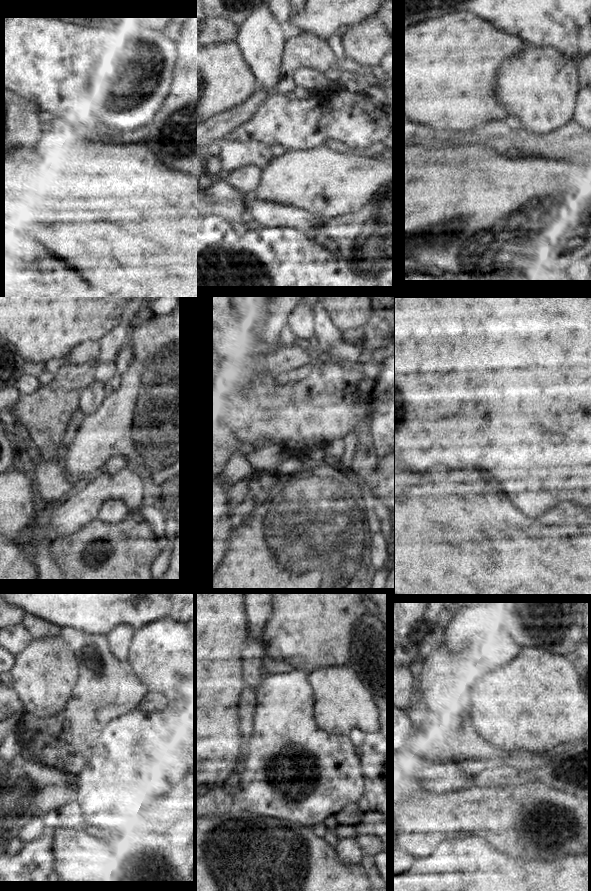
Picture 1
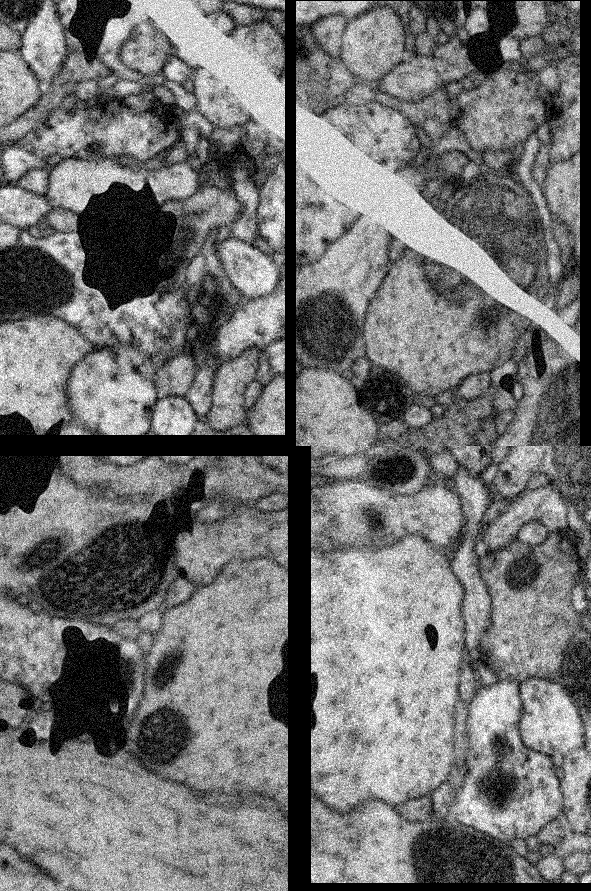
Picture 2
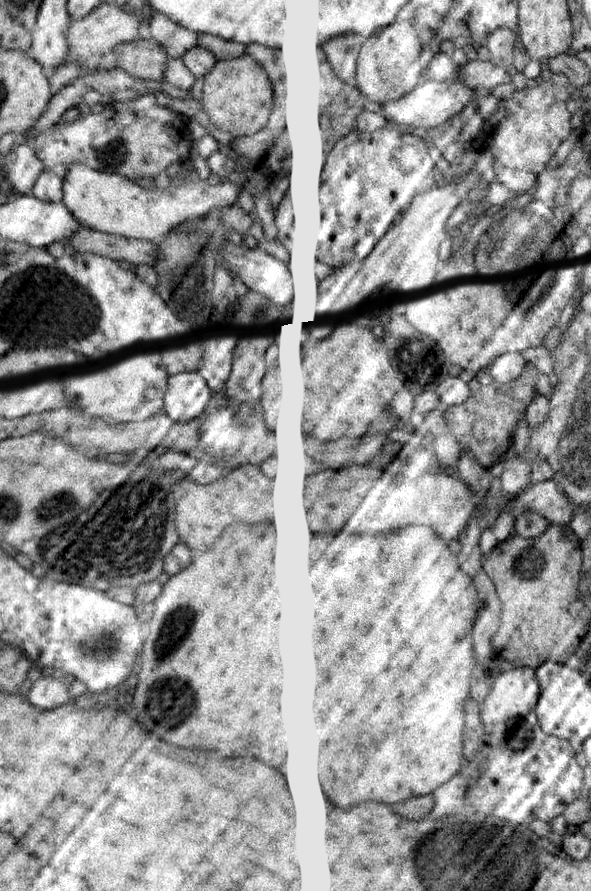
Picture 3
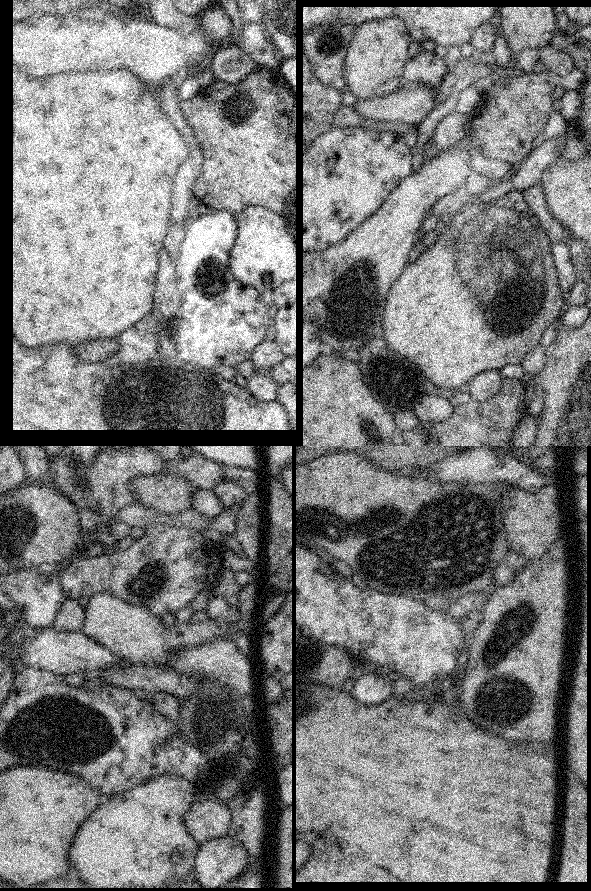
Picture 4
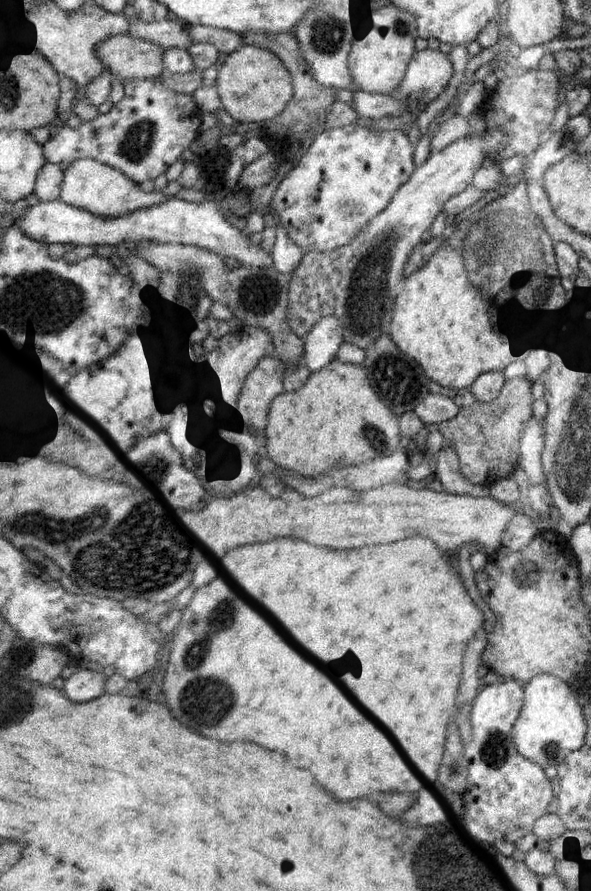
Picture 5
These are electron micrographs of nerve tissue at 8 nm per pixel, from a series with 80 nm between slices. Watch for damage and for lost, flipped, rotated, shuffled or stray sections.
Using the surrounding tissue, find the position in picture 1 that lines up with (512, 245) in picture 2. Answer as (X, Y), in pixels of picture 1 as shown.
(339, 536)

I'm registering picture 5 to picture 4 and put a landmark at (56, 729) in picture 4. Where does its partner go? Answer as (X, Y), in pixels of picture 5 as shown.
(32, 301)

